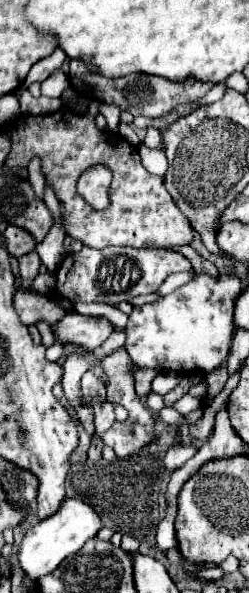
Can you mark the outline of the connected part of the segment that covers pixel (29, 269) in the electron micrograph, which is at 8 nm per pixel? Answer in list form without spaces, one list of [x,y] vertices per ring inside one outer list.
[[[30,251],[30,253],[22,255],[22,257],[18,259],[18,263],[20,263],[20,277],[22,277],[22,279],[32,281],[32,279],[38,275],[38,269],[40,269],[40,257],[38,257],[36,251]]]

